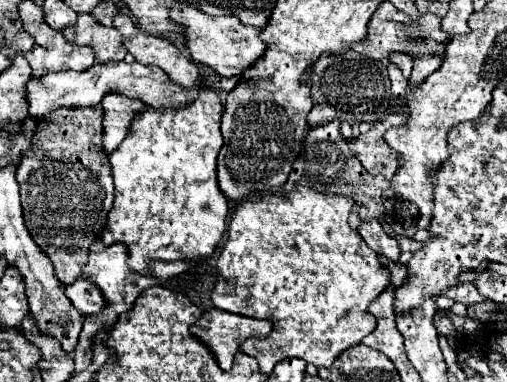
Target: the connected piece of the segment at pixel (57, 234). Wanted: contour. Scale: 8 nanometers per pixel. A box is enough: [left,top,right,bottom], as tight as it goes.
[17,105,113,285]

